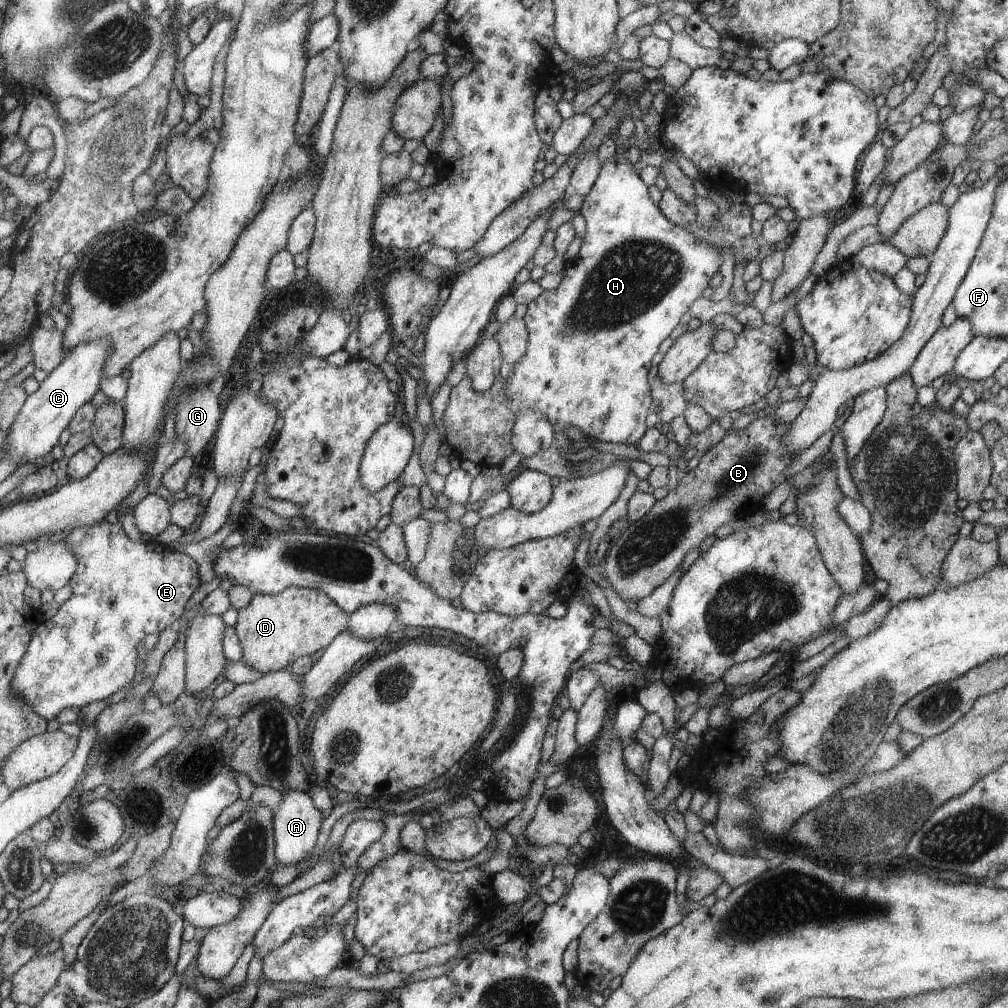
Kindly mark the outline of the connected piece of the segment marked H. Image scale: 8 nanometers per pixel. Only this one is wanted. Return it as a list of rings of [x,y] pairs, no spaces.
[[[618,139],[618,147],[616,154],[612,158],[608,158],[606,163],[600,169],[598,178],[590,191],[584,197],[579,214],[586,221],[586,234],[584,234],[578,255],[571,259],[562,271],[562,282],[558,284],[558,288],[554,290],[542,291],[542,294],[527,304],[527,312],[523,317],[525,325],[529,329],[529,342],[526,354],[522,358],[520,364],[507,379],[502,380],[506,394],[509,395],[512,409],[517,411],[534,410],[545,414],[546,418],[553,423],[558,432],[570,426],[580,428],[586,438],[596,441],[618,442],[618,444],[634,444],[645,436],[648,430],[646,426],[646,416],[652,404],[652,396],[650,396],[650,382],[648,382],[648,370],[650,370],[650,362],[654,358],[654,354],[658,352],[658,346],[662,344],[662,340],[666,340],[670,336],[670,332],[678,326],[678,320],[684,312],[689,312],[690,306],[699,298],[706,288],[710,285],[712,276],[720,270],[723,263],[721,251],[714,246],[710,246],[708,242],[704,242],[702,238],[698,238],[693,231],[689,231],[687,227],[678,226],[670,222],[660,209],[657,203],[650,198],[648,187],[642,182],[641,175],[634,170],[634,166],[624,158],[625,151],[634,144],[632,141]]]

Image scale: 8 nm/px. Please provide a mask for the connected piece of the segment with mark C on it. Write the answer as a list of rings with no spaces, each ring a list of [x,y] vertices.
[[[106,336],[94,342],[81,344],[77,349],[68,352],[68,356],[39,384],[38,390],[26,397],[8,434],[6,458],[12,458],[19,465],[24,465],[48,455],[48,452],[58,444],[60,432],[68,428],[68,422],[73,420],[78,409],[90,403],[94,394],[101,389],[105,362],[112,349],[113,342]]]

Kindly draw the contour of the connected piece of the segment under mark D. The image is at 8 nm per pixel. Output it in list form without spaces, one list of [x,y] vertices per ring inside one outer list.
[[[290,586],[280,594],[265,595],[253,594],[246,608],[240,609],[234,626],[236,636],[240,639],[242,647],[242,662],[254,668],[256,672],[265,675],[286,670],[298,658],[312,656],[318,650],[325,649],[340,633],[348,628],[348,613],[330,598],[329,594],[319,590],[308,590]]]

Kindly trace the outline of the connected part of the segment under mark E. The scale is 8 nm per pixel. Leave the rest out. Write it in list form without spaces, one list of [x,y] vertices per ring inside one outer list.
[[[107,521],[98,522],[96,526],[84,526],[70,532],[66,537],[59,538],[64,541],[70,550],[77,555],[77,572],[74,573],[72,580],[69,582],[72,588],[70,598],[60,605],[60,608],[52,618],[46,619],[37,627],[33,634],[33,640],[29,642],[29,652],[25,654],[24,660],[18,666],[17,676],[13,681],[13,692],[22,698],[24,702],[29,703],[33,707],[36,714],[41,715],[47,721],[53,720],[60,716],[65,709],[81,709],[83,706],[96,702],[96,700],[106,700],[112,696],[117,690],[123,688],[128,683],[132,683],[132,678],[136,674],[136,662],[138,662],[138,644],[142,642],[142,638],[146,638],[146,634],[159,634],[168,626],[178,623],[181,615],[184,613],[188,600],[196,592],[196,589],[201,585],[200,578],[197,574],[197,564],[187,554],[171,549],[167,545],[158,543],[156,540],[147,542],[134,542],[133,539],[125,533],[122,525],[119,522],[116,524],[108,523]]]

